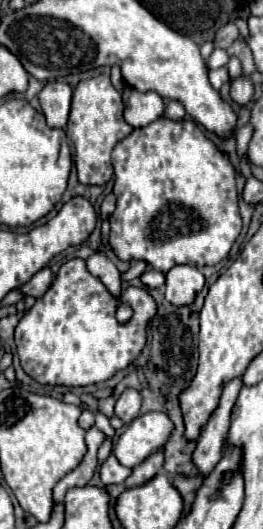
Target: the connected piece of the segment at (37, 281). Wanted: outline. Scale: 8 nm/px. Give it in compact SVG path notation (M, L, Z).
M45 267L45 269L37 271L37 273L31 277L31 281L27 281L27 283L21 287L21 291L23 291L25 295L43 297L43 293L47 293L47 289L51 287L51 281L55 281L55 275L51 273L49 267Z

